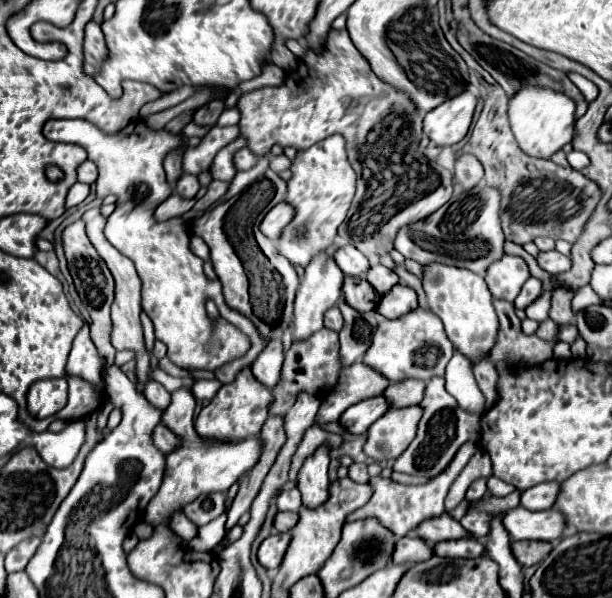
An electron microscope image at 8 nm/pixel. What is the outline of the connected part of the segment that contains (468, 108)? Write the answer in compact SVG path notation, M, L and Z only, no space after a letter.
M471 92L459 94L445 102L445 106L437 106L423 120L423 132L431 138L435 146L453 146L465 138L469 132L477 98Z

